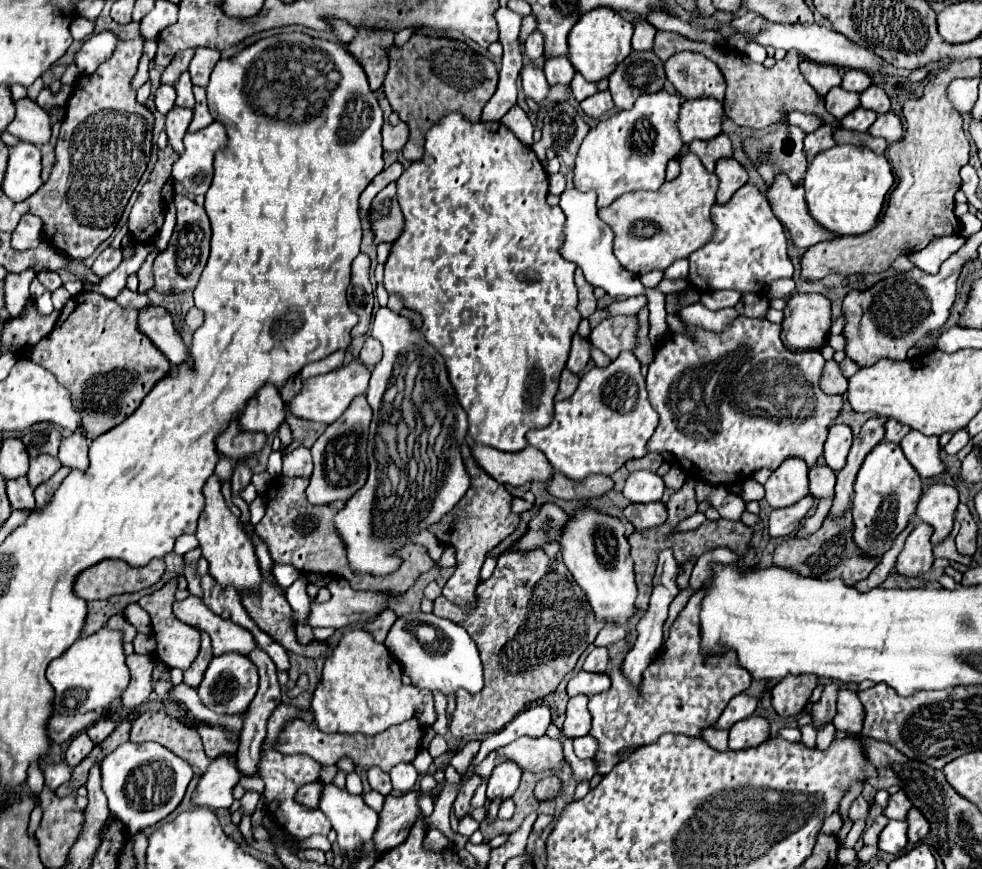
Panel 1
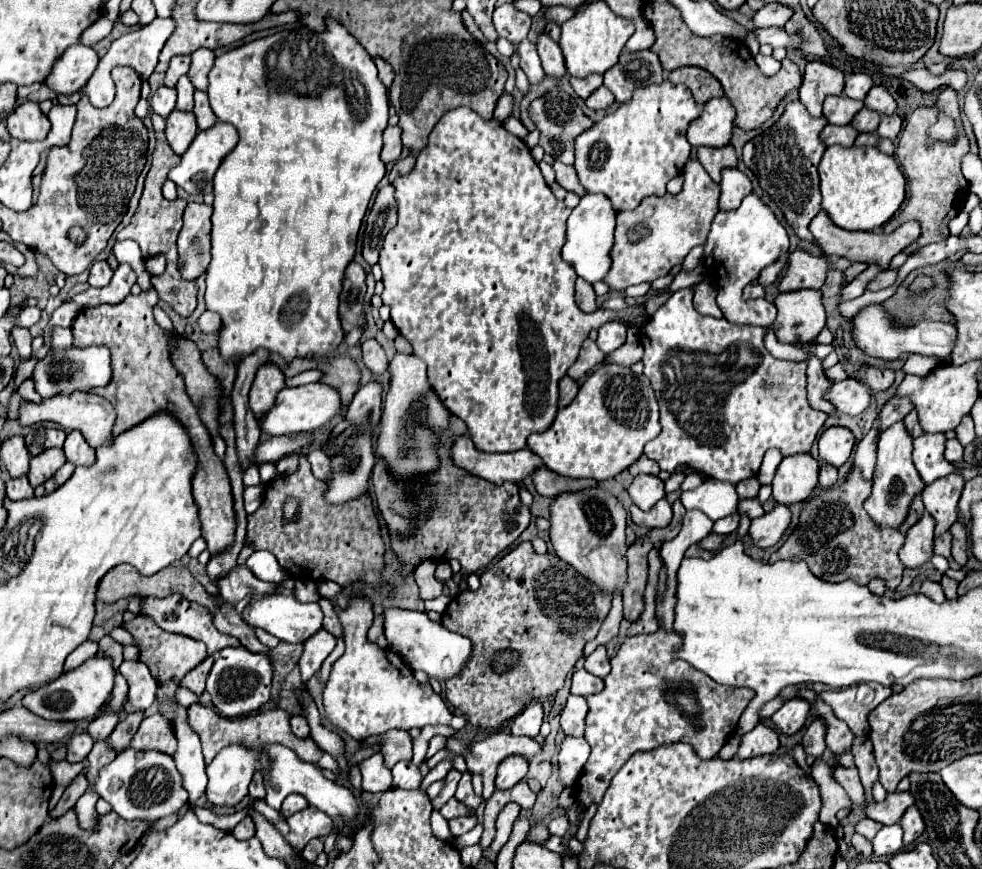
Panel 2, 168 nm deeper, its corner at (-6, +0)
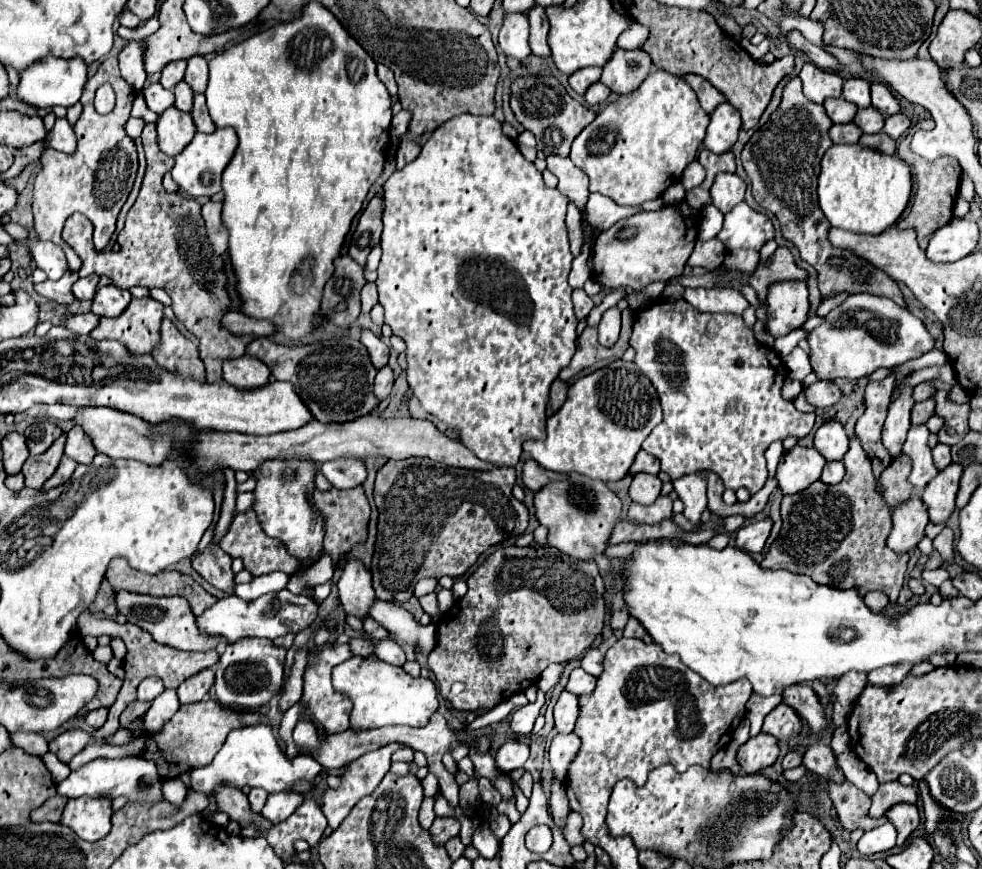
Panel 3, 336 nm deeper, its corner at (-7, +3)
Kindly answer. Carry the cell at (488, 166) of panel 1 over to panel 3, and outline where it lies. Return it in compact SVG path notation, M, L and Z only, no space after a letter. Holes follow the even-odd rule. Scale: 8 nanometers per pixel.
M469 113L445 121L427 139L419 157L401 171L395 171L385 181L385 213L381 235L383 255L377 267L375 285L379 291L379 303L385 311L385 323L393 329L393 335L401 337L407 345L409 389L421 401L427 413L445 421L451 429L457 429L463 445L471 449L481 461L487 461L495 467L515 467L521 457L523 441L545 437L545 405L549 397L549 387L575 353L577 317L573 313L571 287L567 283L573 261L565 227L567 205L569 199L565 195L561 195L557 189L545 187L541 173L535 169L533 163L523 159L515 141L503 133L497 119L477 117Z

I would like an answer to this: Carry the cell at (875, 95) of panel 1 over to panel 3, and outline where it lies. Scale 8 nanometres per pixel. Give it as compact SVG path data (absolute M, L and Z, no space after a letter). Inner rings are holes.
M871 83L871 101L873 101L873 107L881 111L885 117L901 111L899 101L895 99L895 95L889 91L885 83Z

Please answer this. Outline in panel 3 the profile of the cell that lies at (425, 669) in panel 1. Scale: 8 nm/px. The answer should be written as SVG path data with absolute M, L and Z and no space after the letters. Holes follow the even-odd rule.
M375 599L375 605L371 605L371 619L375 619L377 623L381 623L385 629L389 629L389 633L405 643L411 643L415 649L419 649L423 655L429 655L435 647L435 625L429 623L427 627L423 627L421 623L417 623L413 619L413 615L409 611L405 611L403 607L391 603L391 601L381 601Z

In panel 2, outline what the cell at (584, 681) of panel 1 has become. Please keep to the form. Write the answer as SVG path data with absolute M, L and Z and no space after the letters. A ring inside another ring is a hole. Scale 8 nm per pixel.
M576 670L572 676L572 694L592 696L592 694L602 692L602 688L604 688L604 680L592 676L586 670Z

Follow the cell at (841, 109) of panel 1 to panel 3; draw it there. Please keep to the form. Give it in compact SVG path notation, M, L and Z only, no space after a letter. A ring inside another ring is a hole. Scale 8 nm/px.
M841 97L839 99L827 99L823 103L823 107L827 109L827 115L831 117L833 123L851 123L855 113L857 113L857 107L843 101Z

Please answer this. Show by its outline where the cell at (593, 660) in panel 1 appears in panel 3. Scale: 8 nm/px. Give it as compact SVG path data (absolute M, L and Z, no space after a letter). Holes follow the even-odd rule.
M589 649L583 659L581 659L581 667L593 675L593 677L599 677L601 671L603 671L603 655L599 653L599 649Z

